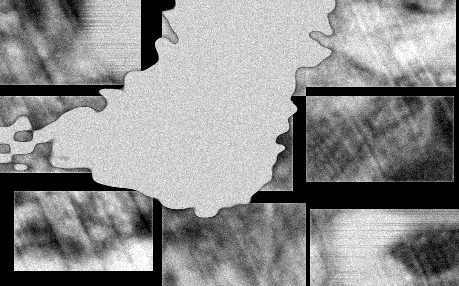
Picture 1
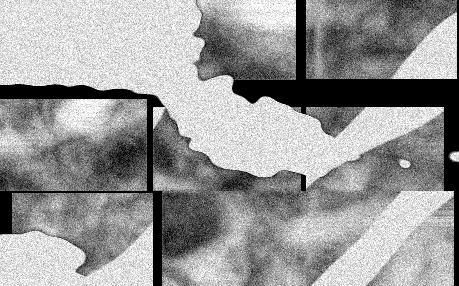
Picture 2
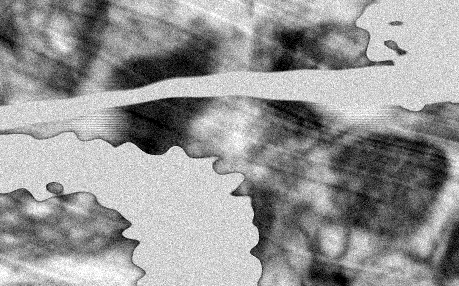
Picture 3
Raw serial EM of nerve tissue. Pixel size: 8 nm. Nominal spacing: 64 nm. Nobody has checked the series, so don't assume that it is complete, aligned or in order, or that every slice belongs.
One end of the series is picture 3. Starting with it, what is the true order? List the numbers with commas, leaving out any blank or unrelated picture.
3, 2, 1

